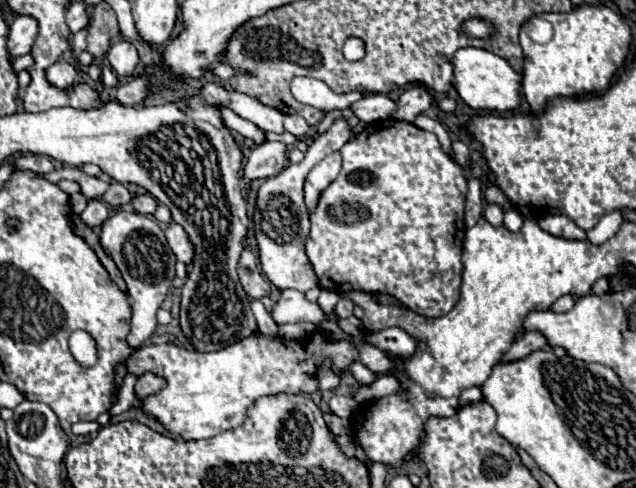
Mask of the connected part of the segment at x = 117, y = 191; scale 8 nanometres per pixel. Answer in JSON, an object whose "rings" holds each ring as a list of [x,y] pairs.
{"rings":[[[110,183],[108,191],[100,199],[112,207],[120,207],[120,205],[130,203],[130,191],[120,183]]]}

